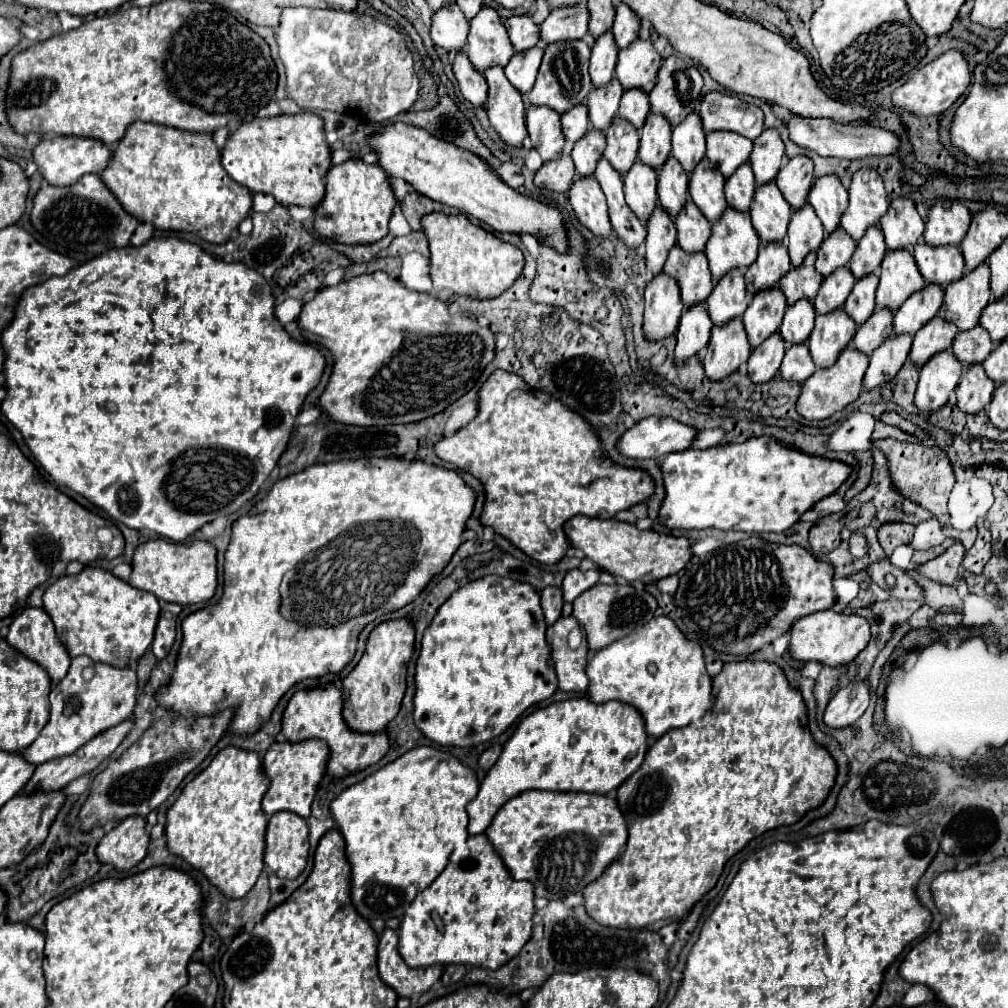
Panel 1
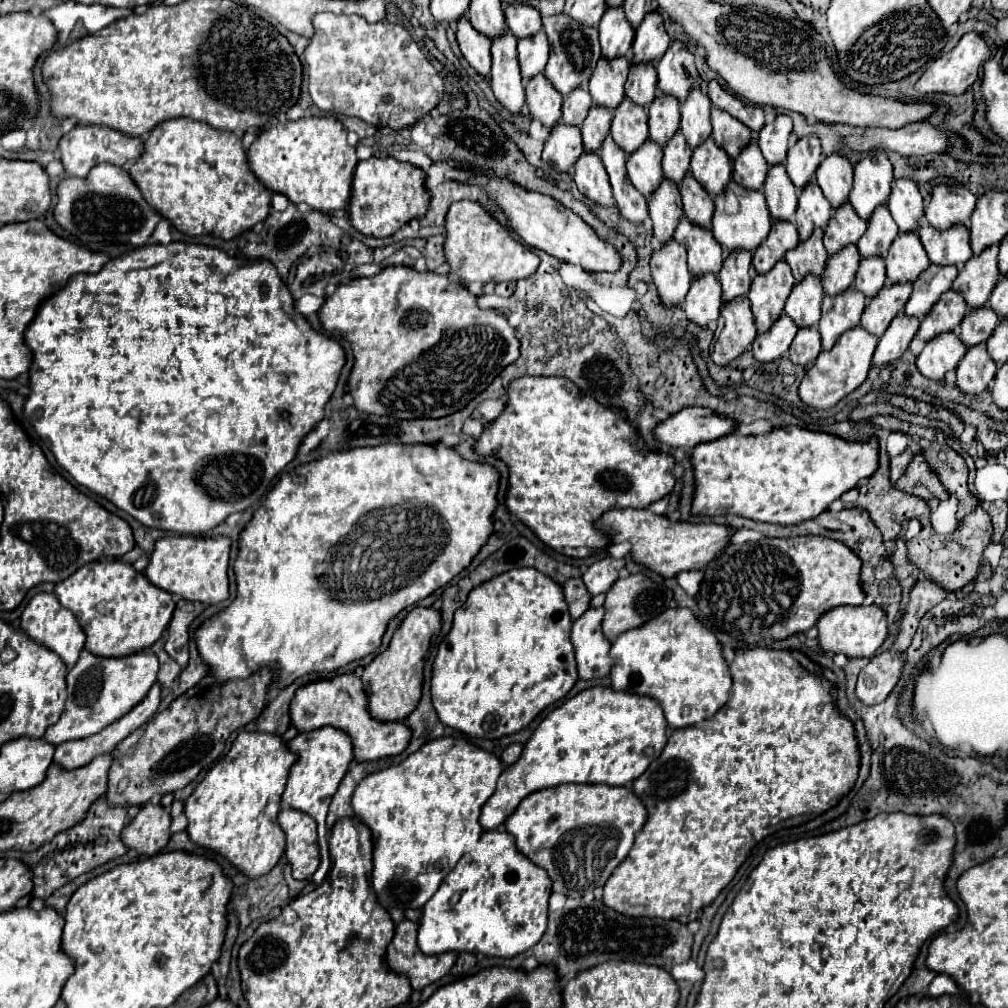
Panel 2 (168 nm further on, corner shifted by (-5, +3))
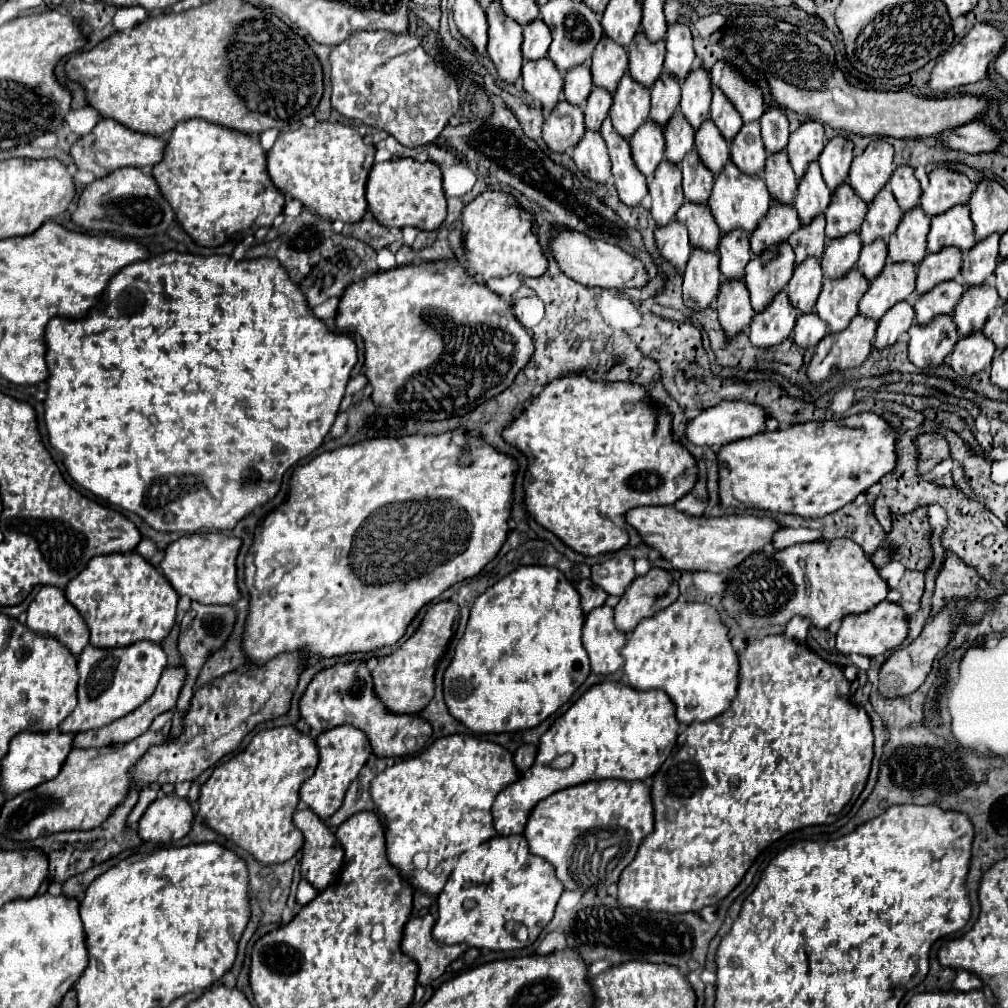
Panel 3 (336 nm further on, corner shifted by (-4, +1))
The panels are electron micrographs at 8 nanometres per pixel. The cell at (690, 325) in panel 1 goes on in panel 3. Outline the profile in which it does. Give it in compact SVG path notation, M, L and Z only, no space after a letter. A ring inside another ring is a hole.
M692 248L684 268L684 302L688 308L708 308L720 288L718 252Z

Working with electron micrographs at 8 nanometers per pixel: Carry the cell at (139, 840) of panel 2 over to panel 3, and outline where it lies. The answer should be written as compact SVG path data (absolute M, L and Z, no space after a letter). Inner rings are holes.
M168 794L148 806L138 822L138 834L144 842L174 842L190 832L192 820L194 812L188 798Z

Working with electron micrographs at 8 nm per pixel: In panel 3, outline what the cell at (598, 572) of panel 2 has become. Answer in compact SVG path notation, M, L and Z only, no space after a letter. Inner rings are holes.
M616 554L610 560L592 566L592 582L614 596L622 596L634 578L634 558L630 554Z

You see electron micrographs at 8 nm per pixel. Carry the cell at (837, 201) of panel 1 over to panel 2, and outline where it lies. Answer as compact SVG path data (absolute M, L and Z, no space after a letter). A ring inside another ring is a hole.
M839 154L827 156L821 166L817 168L815 180L823 192L823 196L831 202L831 208L837 210L847 202L853 182L853 168L847 158Z

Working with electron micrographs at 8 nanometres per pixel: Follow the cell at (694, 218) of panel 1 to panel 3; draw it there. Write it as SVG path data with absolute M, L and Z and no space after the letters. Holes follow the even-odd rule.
M692 150L684 156L684 160L680 162L682 174L684 174L684 196L688 202L696 202L696 204L706 204L712 192L712 184L714 184L714 174L704 166L704 162L700 160L698 152Z

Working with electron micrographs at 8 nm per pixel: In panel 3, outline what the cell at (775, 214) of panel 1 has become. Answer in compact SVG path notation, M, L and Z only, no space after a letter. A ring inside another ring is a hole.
M786 150L768 154L764 180L766 180L768 192L774 200L780 200L784 204L792 204L798 182L796 182L794 170L790 168L790 160L788 160Z

